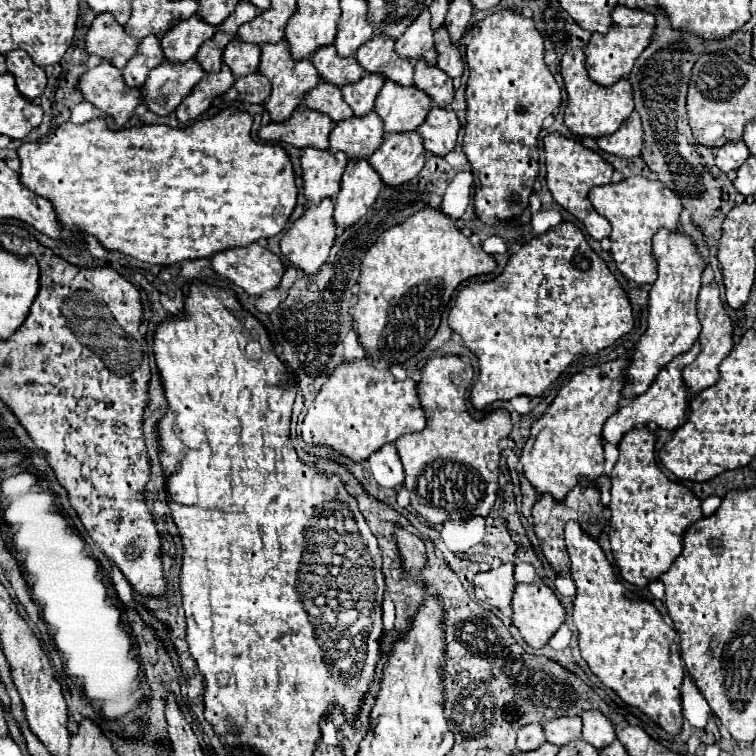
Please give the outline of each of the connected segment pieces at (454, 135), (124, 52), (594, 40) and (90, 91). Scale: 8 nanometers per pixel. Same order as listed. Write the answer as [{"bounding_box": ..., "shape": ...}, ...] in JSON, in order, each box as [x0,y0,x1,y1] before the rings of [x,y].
[{"bounding_box":[415,106,461,156],"shape":[[[433,106],[425,122],[415,132],[423,138],[423,146],[427,152],[445,156],[457,146],[459,128],[461,124],[453,110],[437,110],[437,106]]]},{"bounding_box":[85,14,139,68],"shape":[[[109,14],[97,16],[85,34],[85,52],[101,56],[117,68],[127,64],[127,60],[137,52],[137,44],[139,42],[129,38],[129,34],[123,32],[123,26],[117,26]]]},{"bounding_box":[583,6,655,86],"shape":[[[617,6],[611,12],[611,18],[613,18],[611,30],[607,34],[593,34],[589,44],[583,48],[585,68],[589,72],[589,78],[601,86],[613,86],[617,80],[629,76],[629,70],[633,68],[637,54],[645,50],[655,30],[655,16],[643,10],[631,10],[625,6]]]},{"bounding_box":[77,62,141,126],"shape":[[[109,62],[87,70],[79,78],[77,90],[87,102],[111,116],[117,126],[123,126],[141,104],[139,88],[129,90],[121,78],[121,70],[109,66]]]}]

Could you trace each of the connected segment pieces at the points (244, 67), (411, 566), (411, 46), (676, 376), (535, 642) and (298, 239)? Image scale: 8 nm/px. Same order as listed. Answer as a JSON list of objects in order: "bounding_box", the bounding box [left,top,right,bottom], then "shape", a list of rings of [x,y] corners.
[{"bounding_box":[223,38,261,78],"shape":[[[235,38],[233,42],[229,42],[223,50],[223,64],[227,64],[233,72],[235,78],[247,76],[257,72],[259,66],[259,58],[261,58],[261,48],[241,42],[239,38]]]},{"bounding_box":[397,530,425,570],"shape":[[[397,530],[397,546],[401,550],[405,570],[421,570],[421,566],[425,566],[423,540],[419,540],[407,530]]]},{"bounding_box":[395,12,437,66],"shape":[[[429,12],[421,14],[419,18],[413,20],[413,24],[407,28],[407,32],[395,42],[395,52],[399,58],[407,60],[419,60],[423,58],[429,66],[435,64],[437,52],[433,50],[433,30],[429,24]]]},{"bounding_box":[601,342,699,444],"shape":[[[695,342],[695,346],[689,352],[673,358],[665,368],[661,368],[659,374],[657,374],[657,378],[653,380],[653,384],[649,386],[649,390],[645,394],[641,394],[641,396],[637,396],[633,400],[623,402],[619,406],[619,410],[605,422],[603,432],[601,432],[603,442],[619,444],[619,440],[623,438],[623,434],[629,432],[635,426],[649,426],[651,424],[651,426],[665,428],[665,430],[677,430],[687,420],[687,408],[689,408],[689,400],[691,400],[689,390],[685,388],[685,384],[681,380],[681,370],[689,362],[693,362],[693,358],[697,354],[699,354],[699,342]]]},{"bounding_box":[513,582,565,648],"shape":[[[543,582],[517,584],[513,590],[513,626],[531,648],[541,648],[565,620],[565,608]]]},{"bounding_box":[279,200,337,276],"shape":[[[325,200],[319,206],[307,208],[305,214],[299,220],[295,220],[289,232],[281,238],[279,246],[291,266],[299,268],[305,276],[315,276],[329,256],[329,250],[335,240],[335,232],[337,228],[333,228],[333,200]]]}]

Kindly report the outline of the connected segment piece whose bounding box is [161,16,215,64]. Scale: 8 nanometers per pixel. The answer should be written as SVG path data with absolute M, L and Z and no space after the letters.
M197 16L185 20L185 22L179 22L161 40L163 54L173 64L187 62L187 60L191 60L197 54L199 46L207 38L213 36L213 32L215 32L215 28L213 26L205 26L205 22L201 22L201 18L197 18Z

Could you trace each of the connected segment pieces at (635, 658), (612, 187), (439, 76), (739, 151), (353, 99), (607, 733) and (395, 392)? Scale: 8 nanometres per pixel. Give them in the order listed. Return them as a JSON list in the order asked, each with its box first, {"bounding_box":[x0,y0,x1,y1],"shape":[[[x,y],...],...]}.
[{"bounding_box":[565,522,685,736],"shape":[[[567,522],[565,546],[571,558],[571,578],[577,588],[573,622],[579,632],[577,640],[583,660],[625,704],[639,708],[667,734],[677,736],[683,726],[681,684],[685,678],[677,632],[663,622],[651,602],[631,602],[625,598],[625,588],[617,580],[601,546],[577,522]]]},{"bounding_box":[589,176,683,286],"shape":[[[633,176],[625,178],[619,184],[605,184],[593,188],[589,192],[589,200],[591,204],[595,204],[593,208],[599,214],[603,214],[613,226],[609,238],[613,244],[611,254],[617,264],[617,270],[623,276],[635,280],[639,286],[653,286],[657,278],[657,266],[653,266],[651,258],[651,238],[657,234],[659,228],[677,232],[679,214],[683,210],[677,194],[673,194],[673,190],[669,190],[663,182],[647,180],[643,176]]]},{"bounding_box":[413,62,453,108],"shape":[[[415,62],[413,86],[423,90],[439,108],[447,108],[453,102],[453,82],[437,68],[425,66],[425,62]]]},{"bounding_box":[715,142,749,174],"shape":[[[733,142],[729,146],[721,146],[719,150],[715,150],[717,168],[723,170],[725,174],[737,170],[747,158],[749,158],[749,150],[743,142]]]},{"bounding_box":[343,74,385,116],"shape":[[[365,74],[359,82],[343,86],[343,100],[351,106],[353,116],[365,116],[373,110],[373,102],[385,84],[385,78],[381,74]]]},{"bounding_box":[581,710,615,750],"shape":[[[591,710],[591,712],[585,712],[581,714],[581,720],[583,720],[583,740],[589,742],[591,746],[595,746],[597,750],[609,746],[613,740],[615,740],[615,730],[613,730],[613,724],[597,710]]]},{"bounding_box":[301,358,425,462],"shape":[[[367,358],[339,364],[309,406],[301,424],[301,438],[305,444],[329,446],[353,462],[369,460],[369,456],[385,444],[425,428],[425,412],[417,404],[415,390],[417,384],[411,378],[399,382],[389,370],[373,368]]]}]

